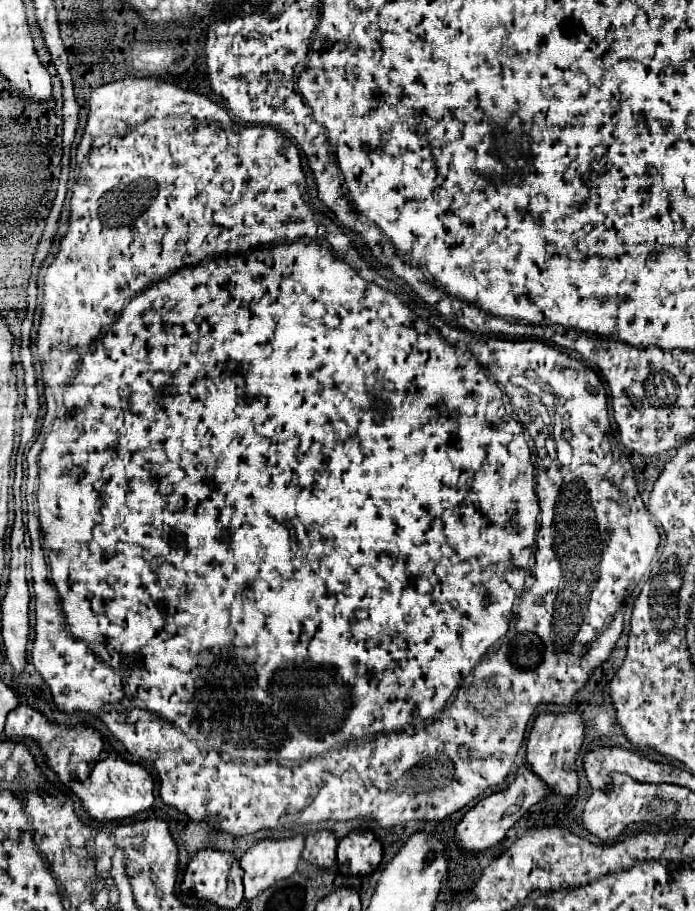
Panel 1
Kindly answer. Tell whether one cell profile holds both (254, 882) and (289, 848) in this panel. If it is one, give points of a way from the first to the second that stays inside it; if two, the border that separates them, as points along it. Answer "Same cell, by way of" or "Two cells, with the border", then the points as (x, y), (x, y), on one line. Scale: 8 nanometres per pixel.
Same cell, by way of (258, 882), (278, 867)

